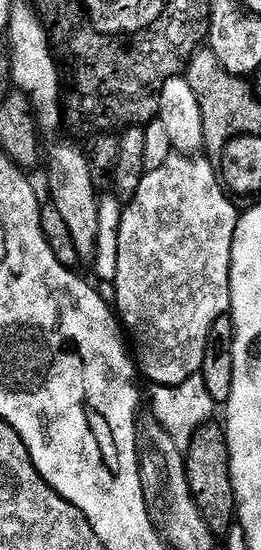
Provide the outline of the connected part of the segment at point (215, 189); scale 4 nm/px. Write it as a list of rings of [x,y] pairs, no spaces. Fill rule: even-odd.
[[[172,153],[166,158],[162,160],[163,163],[160,167],[152,166],[150,170],[148,170],[147,174],[144,175],[143,180],[141,181],[141,185],[135,191],[135,194],[130,196],[129,202],[131,203],[122,208],[123,212],[123,219],[119,223],[119,248],[117,249],[117,273],[115,274],[115,278],[113,280],[113,286],[115,286],[115,299],[113,298],[114,306],[117,308],[117,314],[121,320],[122,326],[126,328],[129,332],[130,338],[133,340],[135,338],[135,343],[139,346],[139,355],[137,354],[137,367],[140,372],[143,371],[145,374],[148,375],[149,378],[152,379],[155,385],[159,387],[179,387],[185,381],[189,381],[190,378],[195,377],[196,375],[200,374],[204,368],[204,364],[208,362],[209,359],[209,352],[207,353],[207,342],[211,339],[211,330],[215,327],[215,322],[218,321],[219,318],[226,316],[231,309],[231,250],[233,249],[233,237],[235,236],[235,230],[237,229],[237,225],[239,224],[239,216],[240,212],[238,210],[235,211],[235,207],[231,202],[233,202],[232,196],[228,194],[225,190],[222,182],[221,182],[221,175],[218,170],[210,171],[207,167],[202,167],[199,163],[193,163],[197,161],[189,161],[188,156],[181,155],[178,153]]]

